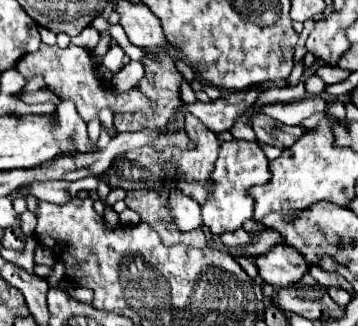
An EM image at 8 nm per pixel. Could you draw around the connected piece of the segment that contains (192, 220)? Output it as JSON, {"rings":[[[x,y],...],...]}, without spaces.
{"rings":[[[180,190],[170,192],[168,206],[170,206],[172,222],[178,232],[190,232],[190,230],[196,230],[202,226],[200,206],[192,198],[184,196]]]}

